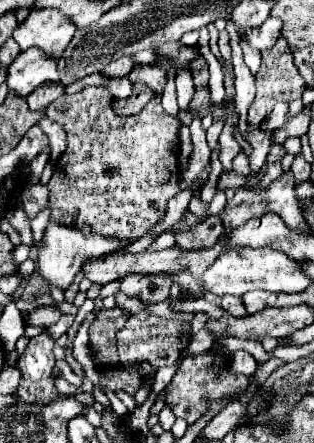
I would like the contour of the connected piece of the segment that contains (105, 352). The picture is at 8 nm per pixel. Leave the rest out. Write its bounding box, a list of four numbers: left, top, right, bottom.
[89,307,129,365]

